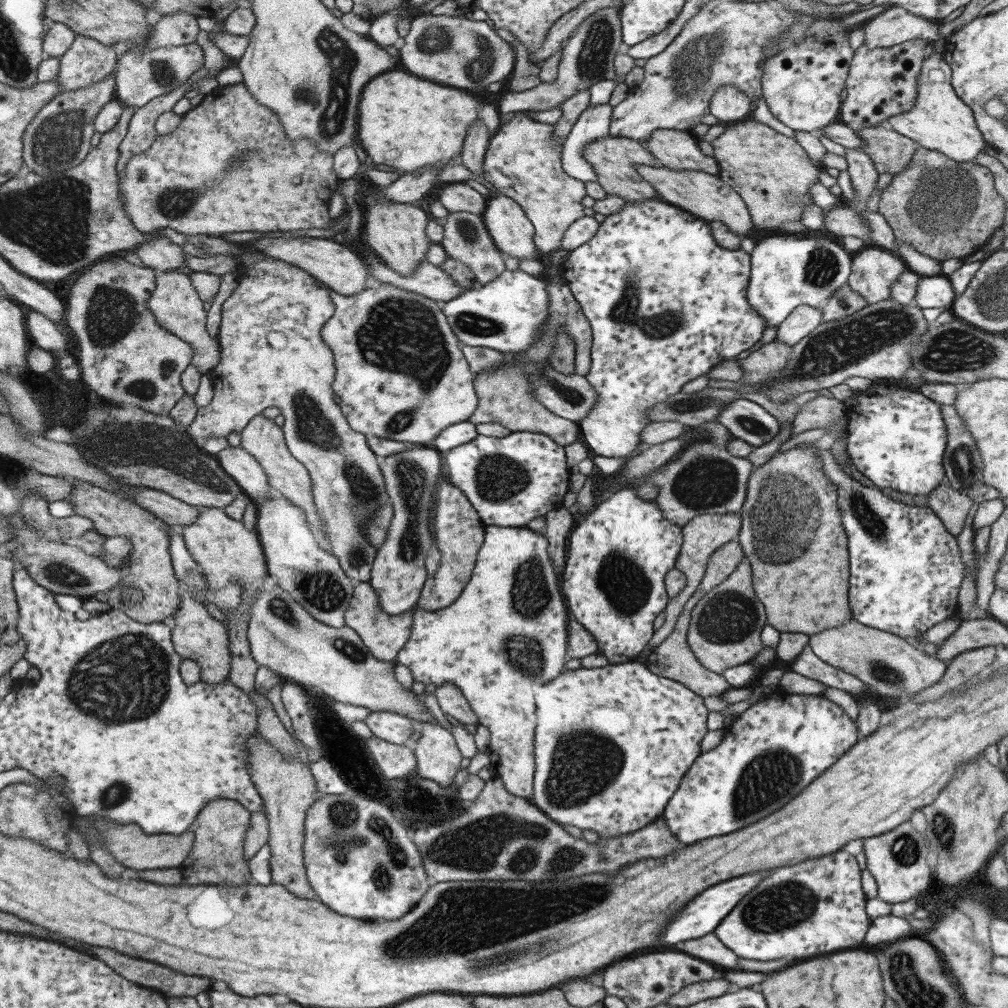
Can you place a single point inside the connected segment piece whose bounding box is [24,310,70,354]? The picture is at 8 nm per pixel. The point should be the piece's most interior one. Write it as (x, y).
(42, 333)

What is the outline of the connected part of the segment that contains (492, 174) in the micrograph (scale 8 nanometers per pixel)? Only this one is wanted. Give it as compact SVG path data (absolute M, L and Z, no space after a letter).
M588 90L575 92L570 103L561 105L561 116L554 125L539 123L538 121L529 119L529 117L524 115L525 113L527 114L527 111L515 113L507 123L503 123L501 126L499 123L496 132L490 135L487 148L484 152L482 178L489 182L497 192L508 196L521 207L524 216L533 225L533 244L540 253L559 249L561 236L563 236L563 232L565 232L567 226L584 216L583 206L581 206L581 198L586 195L584 182L575 180L575 178L571 178L571 176L567 176L563 172L560 165L560 150L573 123L577 120L581 112L587 108L589 97Z

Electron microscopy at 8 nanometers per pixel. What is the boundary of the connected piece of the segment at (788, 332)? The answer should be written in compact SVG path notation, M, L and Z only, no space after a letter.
M806 304L796 306L778 324L774 338L793 346L822 322L821 317L821 311L818 308Z

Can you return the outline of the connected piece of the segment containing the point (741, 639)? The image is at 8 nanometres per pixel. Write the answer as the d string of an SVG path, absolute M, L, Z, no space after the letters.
M741 562L726 579L723 579L709 592L706 592L694 604L690 613L686 643L697 662L706 670L720 674L726 668L747 663L750 658L753 658L755 653L761 650L760 632L767 623L766 614L764 613L764 606L755 596L752 589L750 565L747 562Z

